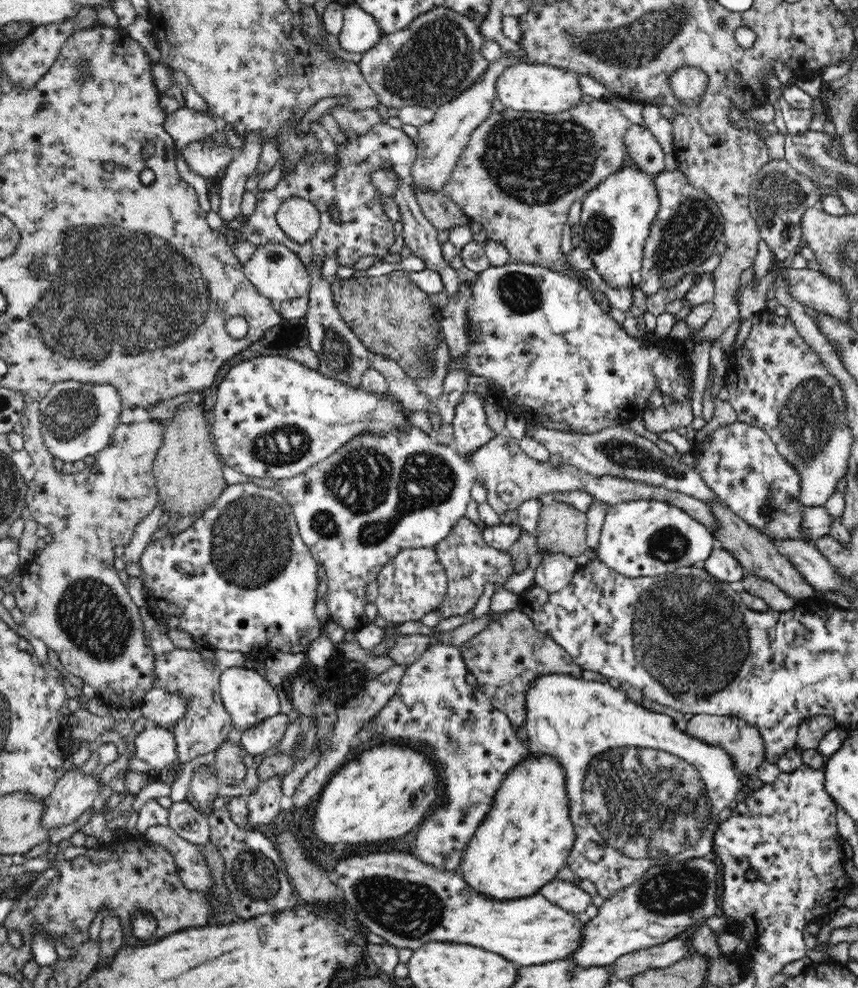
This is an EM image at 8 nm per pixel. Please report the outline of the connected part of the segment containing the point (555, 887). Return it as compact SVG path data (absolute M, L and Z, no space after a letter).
M551 880L546 883L538 893L554 905L574 915L584 915L584 911L590 906L590 895L574 885L572 881Z

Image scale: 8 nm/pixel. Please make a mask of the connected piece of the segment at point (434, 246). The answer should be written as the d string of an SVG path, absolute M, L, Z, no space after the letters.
M397 178L396 181L398 181L399 188L396 192L396 196L393 198L397 202L402 218L404 246L410 249L415 260L418 259L425 262L425 268L434 270L434 272L440 275L443 290L446 292L446 298L448 300L453 299L455 294L460 291L460 279L458 279L457 270L454 270L454 267L447 262L442 254L442 247L438 239L436 239L437 228L422 214L422 211L420 211L420 205L418 205L414 193L412 193L412 185L409 184L409 181L403 179L397 180Z

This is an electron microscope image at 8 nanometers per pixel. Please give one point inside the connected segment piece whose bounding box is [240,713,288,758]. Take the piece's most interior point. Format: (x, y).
(257, 740)

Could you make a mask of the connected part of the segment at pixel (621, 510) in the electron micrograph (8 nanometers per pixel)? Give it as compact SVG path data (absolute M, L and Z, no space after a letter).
M634 499L607 510L597 556L606 566L627 577L654 577L684 567L702 567L713 548L714 536L709 528L676 505Z

